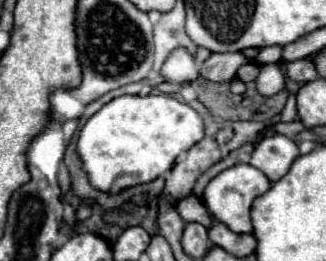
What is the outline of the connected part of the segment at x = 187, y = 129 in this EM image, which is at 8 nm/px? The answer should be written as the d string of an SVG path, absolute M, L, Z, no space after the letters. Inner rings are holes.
M148 94L148 96L120 96L98 110L80 130L76 152L82 160L82 168L90 184L102 192L118 194L120 190L146 184L162 176L174 166L180 152L192 148L204 136L204 122L194 108L176 100L168 94Z

